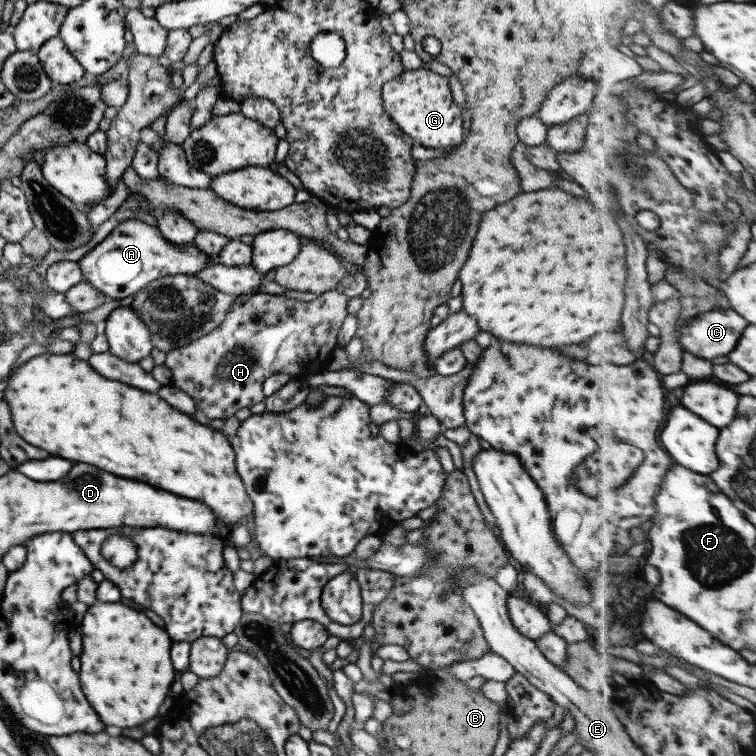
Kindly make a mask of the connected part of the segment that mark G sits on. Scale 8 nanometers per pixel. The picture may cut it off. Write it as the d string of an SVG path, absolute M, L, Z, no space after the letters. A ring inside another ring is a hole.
M425 66L403 71L381 87L383 109L415 144L435 148L441 152L460 145L463 141L462 110L453 103L447 78Z

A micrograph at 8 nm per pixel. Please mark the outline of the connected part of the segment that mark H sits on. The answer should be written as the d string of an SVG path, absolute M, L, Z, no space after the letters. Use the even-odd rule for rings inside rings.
M329 290L328 292L323 292L320 296L313 298L307 302L301 300L296 300L292 298L285 298L273 294L262 294L262 293L253 293L253 294L243 294L237 296L233 300L229 312L225 314L225 318L219 326L215 326L213 330L207 332L203 336L200 336L197 340L193 340L181 346L180 348L173 348L166 353L165 356L165 366L169 369L171 373L170 384L177 387L179 390L186 392L191 399L193 399L193 404L195 405L195 410L193 410L193 418L199 422L199 424L208 425L210 420L223 420L234 416L234 412L239 410L239 408L245 408L245 406L250 407L256 402L261 402L261 399L264 397L262 393L262 384L263 379L267 376L271 376L277 371L281 373L287 373L292 379L305 380L307 377L312 377L318 374L327 371L330 359L332 358L332 353L335 348L338 347L337 342L337 332L341 326L343 319L347 316L347 301L348 297L343 294L339 294L336 290Z

